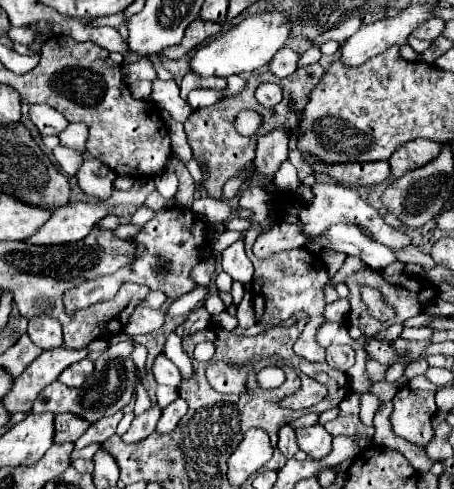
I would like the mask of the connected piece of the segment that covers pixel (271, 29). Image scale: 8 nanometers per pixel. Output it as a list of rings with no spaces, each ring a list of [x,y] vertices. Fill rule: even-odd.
[[[268,12],[268,14],[254,14],[240,24],[232,26],[224,34],[218,34],[212,42],[198,48],[196,54],[190,58],[190,72],[196,76],[222,76],[228,78],[232,74],[254,74],[262,66],[266,66],[276,50],[284,46],[290,36],[290,24],[284,14]]]

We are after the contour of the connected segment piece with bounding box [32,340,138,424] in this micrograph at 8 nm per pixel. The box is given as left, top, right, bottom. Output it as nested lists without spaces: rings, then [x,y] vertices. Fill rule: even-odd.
[[[128,340],[128,342],[116,342],[108,350],[104,350],[98,356],[98,364],[94,366],[94,372],[90,374],[86,384],[80,388],[68,388],[62,382],[54,382],[54,384],[46,386],[40,392],[38,400],[34,402],[32,412],[52,412],[52,414],[70,412],[70,414],[80,416],[82,420],[86,420],[90,424],[98,422],[100,418],[116,414],[132,400],[132,396],[136,392],[138,378],[136,378],[136,364],[132,360],[134,346],[136,346],[136,342]]]

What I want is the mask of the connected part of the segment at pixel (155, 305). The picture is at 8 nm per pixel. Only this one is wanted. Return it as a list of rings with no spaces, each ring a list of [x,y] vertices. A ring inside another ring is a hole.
[[[151,291],[139,306],[150,307],[153,309],[159,309],[167,300],[167,297],[164,293],[160,291]]]

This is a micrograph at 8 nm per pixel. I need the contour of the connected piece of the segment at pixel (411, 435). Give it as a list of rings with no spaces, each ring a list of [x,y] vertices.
[[[402,388],[394,400],[394,412],[390,416],[394,434],[416,444],[426,446],[434,436],[430,420],[436,412],[434,394],[426,390],[412,390]]]

